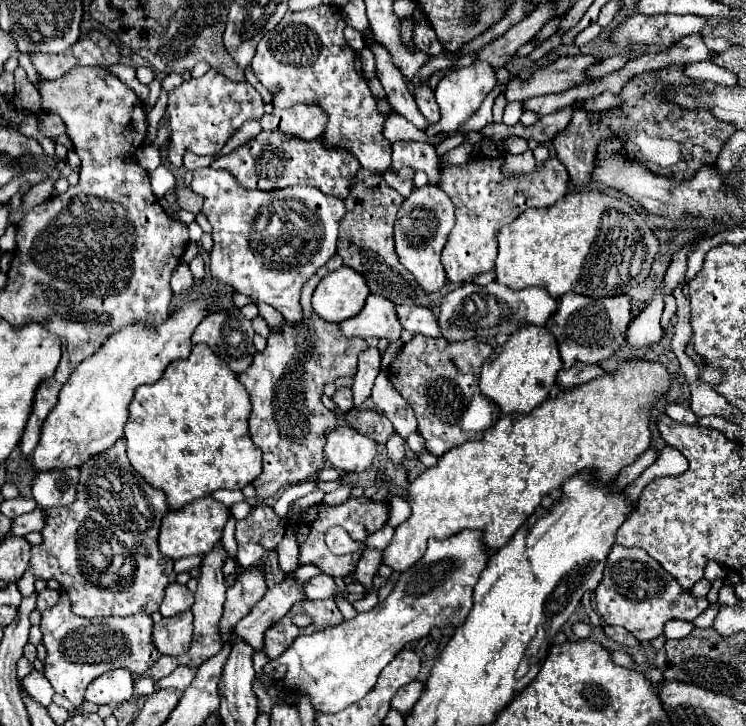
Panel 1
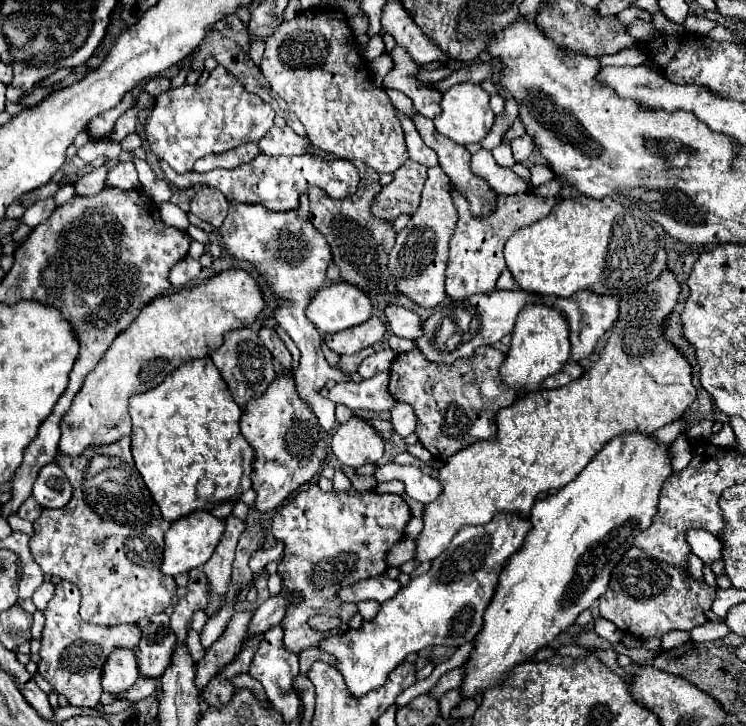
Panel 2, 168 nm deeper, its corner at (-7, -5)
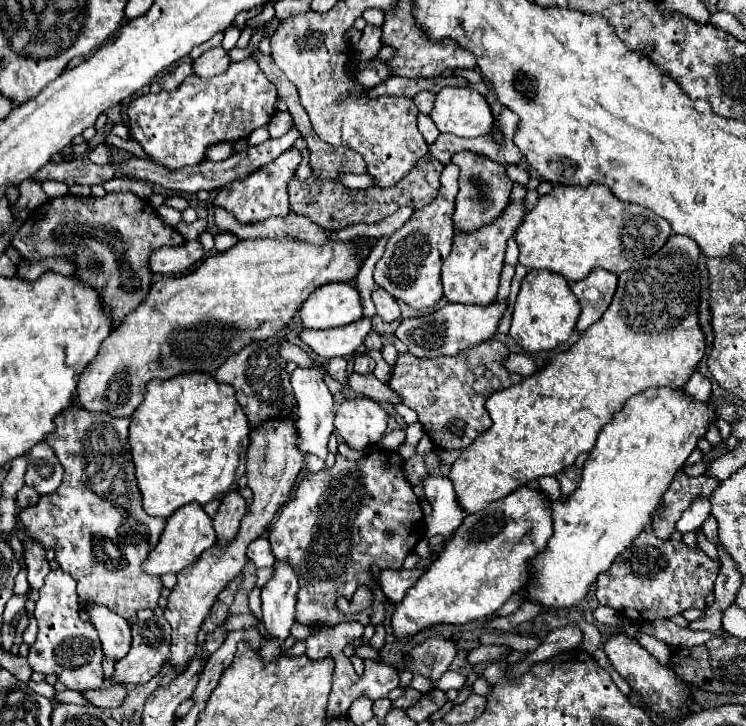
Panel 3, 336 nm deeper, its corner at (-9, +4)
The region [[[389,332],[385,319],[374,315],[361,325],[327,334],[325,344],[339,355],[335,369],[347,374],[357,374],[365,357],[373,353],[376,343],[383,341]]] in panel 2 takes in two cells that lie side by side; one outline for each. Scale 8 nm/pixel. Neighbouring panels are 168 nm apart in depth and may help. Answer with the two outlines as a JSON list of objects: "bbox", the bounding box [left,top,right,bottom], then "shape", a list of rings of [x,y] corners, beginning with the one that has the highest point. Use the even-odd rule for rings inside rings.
[{"bbox":[325,315,389,356],"shape":[[[374,315],[361,325],[338,331],[338,333],[327,334],[325,344],[328,344],[329,349],[339,356],[353,355],[383,341],[384,336],[387,336],[387,331],[389,332],[389,328],[385,319]]]},{"bbox":[335,347,373,374],"shape":[[[373,347],[364,348],[363,351],[353,353],[353,355],[341,355],[339,356],[338,363],[335,369],[346,372],[347,374],[357,374],[358,367],[360,367],[365,357],[369,357],[373,353]]]}]

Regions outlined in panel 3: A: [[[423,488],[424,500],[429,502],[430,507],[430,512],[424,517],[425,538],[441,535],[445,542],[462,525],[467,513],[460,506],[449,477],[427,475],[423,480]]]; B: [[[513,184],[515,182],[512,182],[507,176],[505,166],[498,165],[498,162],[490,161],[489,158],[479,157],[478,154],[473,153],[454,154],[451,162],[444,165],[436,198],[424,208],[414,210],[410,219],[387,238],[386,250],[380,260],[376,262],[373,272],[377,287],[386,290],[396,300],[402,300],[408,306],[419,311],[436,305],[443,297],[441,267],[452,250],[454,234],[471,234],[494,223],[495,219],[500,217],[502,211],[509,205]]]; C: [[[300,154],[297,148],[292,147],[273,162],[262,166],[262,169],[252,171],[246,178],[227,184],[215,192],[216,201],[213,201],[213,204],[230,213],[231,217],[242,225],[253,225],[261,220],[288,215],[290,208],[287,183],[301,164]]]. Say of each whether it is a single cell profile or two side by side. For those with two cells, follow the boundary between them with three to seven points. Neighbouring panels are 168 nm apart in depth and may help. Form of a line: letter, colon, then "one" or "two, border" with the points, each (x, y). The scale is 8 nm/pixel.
A: one
B: two, border (451, 162), (459, 170), (458, 190), (451, 215), (454, 233)
C: one

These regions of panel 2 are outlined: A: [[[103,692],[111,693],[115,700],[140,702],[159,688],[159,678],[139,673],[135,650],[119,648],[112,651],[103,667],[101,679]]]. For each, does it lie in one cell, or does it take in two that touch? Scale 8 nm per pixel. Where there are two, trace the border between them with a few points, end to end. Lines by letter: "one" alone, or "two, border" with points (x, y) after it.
A: two, border (140, 673), (127, 690), (114, 695)

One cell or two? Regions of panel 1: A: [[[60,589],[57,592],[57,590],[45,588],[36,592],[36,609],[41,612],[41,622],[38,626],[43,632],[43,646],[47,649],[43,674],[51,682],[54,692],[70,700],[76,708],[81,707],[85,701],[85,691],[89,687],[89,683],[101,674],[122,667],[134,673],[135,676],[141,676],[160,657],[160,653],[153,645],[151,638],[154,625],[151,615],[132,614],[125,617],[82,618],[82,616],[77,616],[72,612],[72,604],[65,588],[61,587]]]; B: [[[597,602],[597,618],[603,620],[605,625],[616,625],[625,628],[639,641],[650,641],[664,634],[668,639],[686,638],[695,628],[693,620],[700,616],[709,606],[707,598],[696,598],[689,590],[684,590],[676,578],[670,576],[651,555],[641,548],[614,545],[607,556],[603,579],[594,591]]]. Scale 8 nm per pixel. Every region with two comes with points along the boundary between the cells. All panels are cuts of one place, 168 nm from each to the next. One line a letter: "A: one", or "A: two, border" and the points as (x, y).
A: two, border (60, 591), (56, 602), (41, 612)
B: two, border (691, 621), (679, 618), (668, 620), (663, 626), (664, 633)

